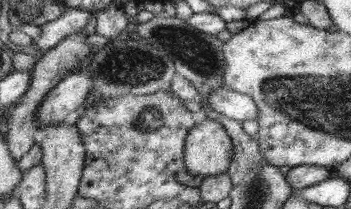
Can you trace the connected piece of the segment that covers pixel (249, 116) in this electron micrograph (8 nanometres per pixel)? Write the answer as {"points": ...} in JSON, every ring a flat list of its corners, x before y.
{"points":[[226,86,216,88,208,97,207,103,220,114,234,120,258,120,258,104,247,95,235,92]]}

